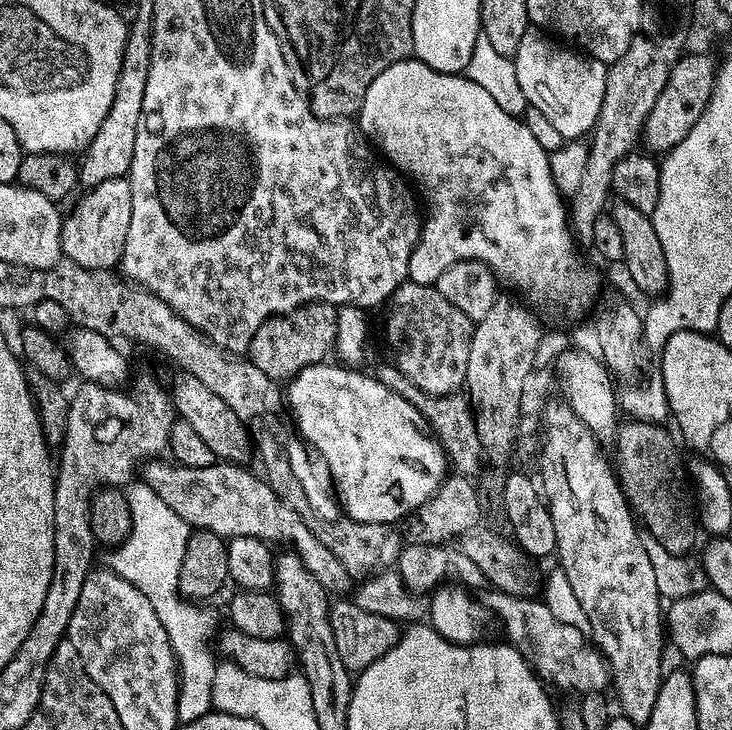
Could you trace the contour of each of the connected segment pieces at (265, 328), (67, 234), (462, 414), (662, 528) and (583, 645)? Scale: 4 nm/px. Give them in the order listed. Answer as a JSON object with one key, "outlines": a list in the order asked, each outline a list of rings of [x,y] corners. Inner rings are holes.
{"outlines":[[[[301,304],[293,312],[271,316],[254,334],[246,356],[262,374],[277,382],[287,382],[306,366],[323,364],[336,347],[338,308],[335,304]],[[329,352],[329,356],[328,356]]],[[[125,177],[110,178],[98,186],[87,189],[84,197],[72,208],[72,213],[63,217],[60,226],[60,251],[63,259],[74,262],[78,266],[86,266],[90,270],[112,270],[117,267],[122,258],[122,250],[126,246],[126,233],[130,231],[130,210],[132,195]]],[[[387,363],[380,369],[375,369],[376,379],[381,380],[390,390],[394,390],[394,394],[406,398],[406,402],[410,402],[410,406],[414,406],[418,410],[418,414],[422,414],[422,418],[426,418],[426,422],[432,427],[432,432],[446,453],[451,467],[459,475],[475,477],[475,472],[480,468],[480,460],[482,464],[482,449],[476,429],[474,409],[467,395],[435,396],[426,394],[418,386],[414,386],[414,382],[410,382],[410,378],[406,378],[406,374],[402,374],[402,370],[398,370],[395,363]]],[[[625,419],[617,430],[617,442],[614,445],[614,471],[620,488],[632,508],[632,514],[642,525],[643,531],[654,534],[670,554],[679,556],[689,555],[696,544],[696,532],[698,533],[697,507],[694,503],[693,493],[690,491],[689,473],[686,471],[685,457],[680,457],[672,436],[667,432],[667,427],[651,424],[645,420]]],[[[495,590],[485,591],[484,594],[482,603],[499,623],[500,620],[504,623],[507,643],[519,650],[545,681],[553,680],[560,688],[577,688],[580,694],[604,692],[609,687],[612,669],[599,648],[590,642],[581,629],[566,626],[566,622],[558,622],[558,618],[550,614],[550,606],[546,606],[543,599],[511,596]]]]}

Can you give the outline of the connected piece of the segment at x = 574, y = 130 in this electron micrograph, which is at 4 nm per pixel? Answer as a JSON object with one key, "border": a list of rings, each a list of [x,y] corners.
{"border":[[[530,30],[525,34],[516,51],[514,63],[518,86],[522,86],[525,101],[531,107],[542,110],[542,114],[550,118],[550,123],[558,129],[558,134],[564,136],[565,141],[578,140],[591,133],[602,110],[608,65],[557,42],[540,30]]]}

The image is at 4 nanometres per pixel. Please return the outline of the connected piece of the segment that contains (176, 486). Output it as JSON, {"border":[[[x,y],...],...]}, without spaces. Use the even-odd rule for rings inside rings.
{"border":[[[152,458],[140,470],[143,483],[148,484],[178,514],[178,518],[185,520],[189,526],[196,530],[213,532],[225,538],[234,536],[253,536],[273,545],[290,546],[302,558],[306,570],[322,582],[329,593],[344,594],[350,581],[350,573],[344,564],[306,530],[306,522],[274,494],[267,480],[247,472],[247,467],[227,462],[217,462],[205,468],[181,468],[175,462],[164,458]],[[276,543],[276,544],[275,544]],[[340,592],[340,593],[336,593]]]}

